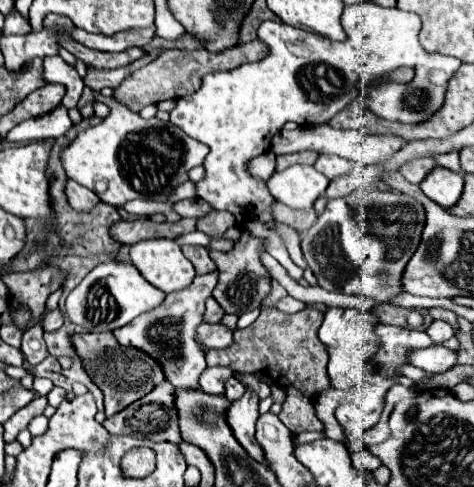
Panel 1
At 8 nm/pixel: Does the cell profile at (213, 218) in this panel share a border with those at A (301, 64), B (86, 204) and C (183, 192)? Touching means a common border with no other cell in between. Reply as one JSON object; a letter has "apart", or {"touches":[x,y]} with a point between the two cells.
{"A":{"touches":[228,211]},"B":"apart","C":"apart"}

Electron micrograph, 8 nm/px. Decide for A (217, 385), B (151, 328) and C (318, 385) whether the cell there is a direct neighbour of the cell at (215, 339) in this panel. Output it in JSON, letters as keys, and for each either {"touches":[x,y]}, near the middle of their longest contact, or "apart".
{"A":"apart","B":{"touches":[196,336]},"C":{"touches":[226,346]}}

